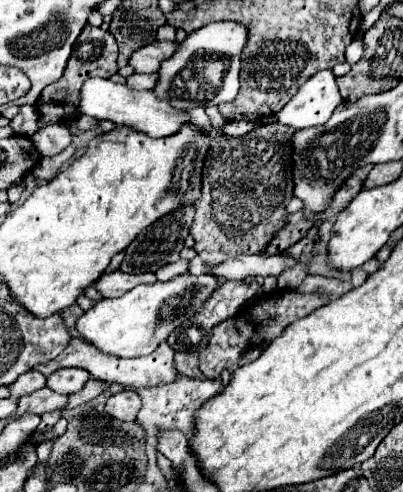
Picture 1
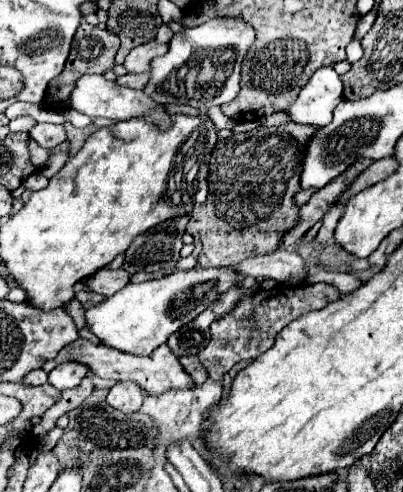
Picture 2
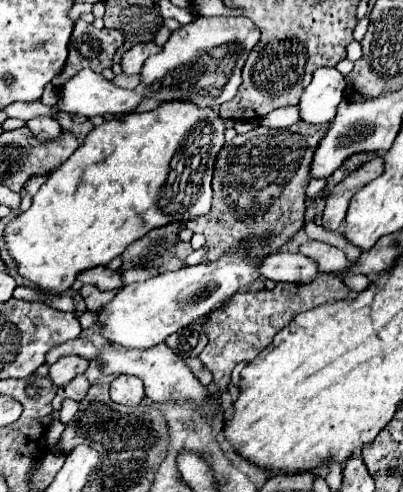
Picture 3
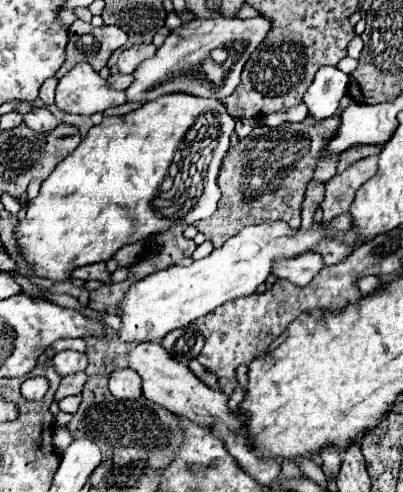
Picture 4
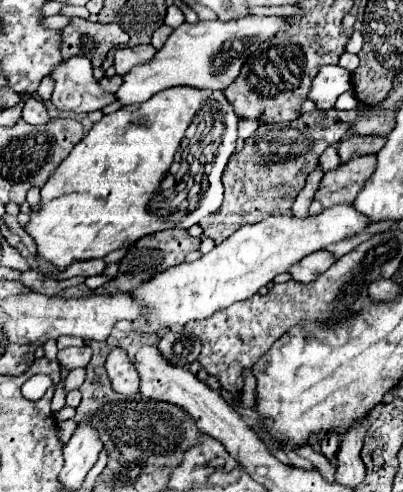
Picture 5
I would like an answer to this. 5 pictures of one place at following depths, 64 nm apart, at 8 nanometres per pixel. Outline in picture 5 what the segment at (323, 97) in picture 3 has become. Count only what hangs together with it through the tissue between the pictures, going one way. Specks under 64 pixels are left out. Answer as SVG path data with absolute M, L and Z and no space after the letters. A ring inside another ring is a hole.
M324 66L320 68L318 76L312 80L312 88L308 98L316 102L318 110L328 110L334 106L336 98L352 88L352 74L346 68L336 66Z

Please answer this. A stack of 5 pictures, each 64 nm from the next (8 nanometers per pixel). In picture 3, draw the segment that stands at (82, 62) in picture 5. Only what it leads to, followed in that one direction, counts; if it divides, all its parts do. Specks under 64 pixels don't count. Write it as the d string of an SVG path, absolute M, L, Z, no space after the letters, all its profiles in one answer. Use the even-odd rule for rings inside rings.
M82 68L80 72L76 72L76 76L72 76L68 82L64 82L64 86L58 88L58 108L68 112L68 114L78 114L84 118L92 118L92 116L104 116L106 112L112 114L124 114L130 112L136 104L140 104L142 96L138 96L134 90L122 90L118 86L114 86L110 80L106 80L102 74L92 72L90 68Z

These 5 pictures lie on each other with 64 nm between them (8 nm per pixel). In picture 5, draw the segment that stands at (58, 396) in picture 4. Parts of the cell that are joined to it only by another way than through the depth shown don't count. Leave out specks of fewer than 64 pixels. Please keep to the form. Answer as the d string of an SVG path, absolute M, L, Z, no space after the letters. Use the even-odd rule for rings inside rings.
M76 368L68 374L66 378L66 390L74 390L74 388L80 388L84 382L84 368Z

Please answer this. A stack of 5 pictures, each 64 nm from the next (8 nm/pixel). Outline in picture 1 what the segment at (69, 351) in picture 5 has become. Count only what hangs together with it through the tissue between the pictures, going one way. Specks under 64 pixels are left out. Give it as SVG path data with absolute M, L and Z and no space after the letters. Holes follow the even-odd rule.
M62 368L60 372L52 372L52 376L48 376L46 386L60 394L72 394L78 392L88 378L88 372L82 368Z

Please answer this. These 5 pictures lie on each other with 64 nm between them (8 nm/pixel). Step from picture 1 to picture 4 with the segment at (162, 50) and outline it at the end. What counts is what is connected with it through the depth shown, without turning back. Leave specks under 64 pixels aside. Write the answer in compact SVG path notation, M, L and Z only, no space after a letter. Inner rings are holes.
M140 44L140 46L132 46L132 48L126 48L120 58L118 58L118 70L120 74L132 74L136 70L136 66L146 60L146 58L152 58L156 54L156 46L154 44Z

